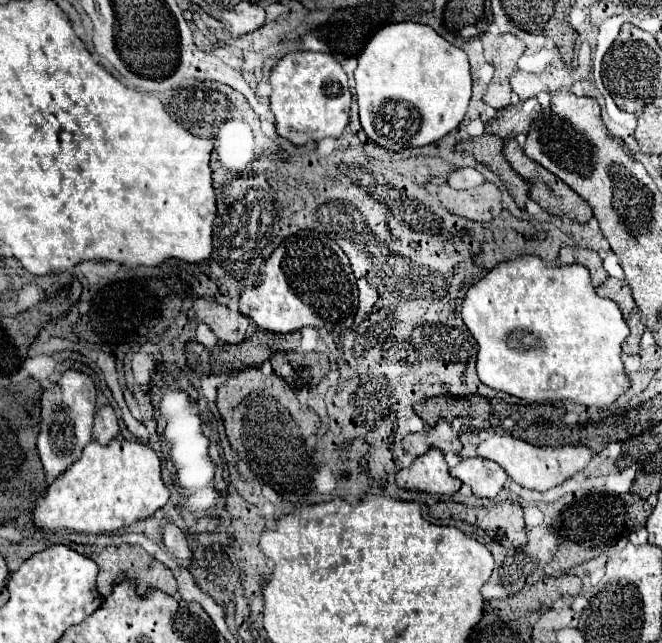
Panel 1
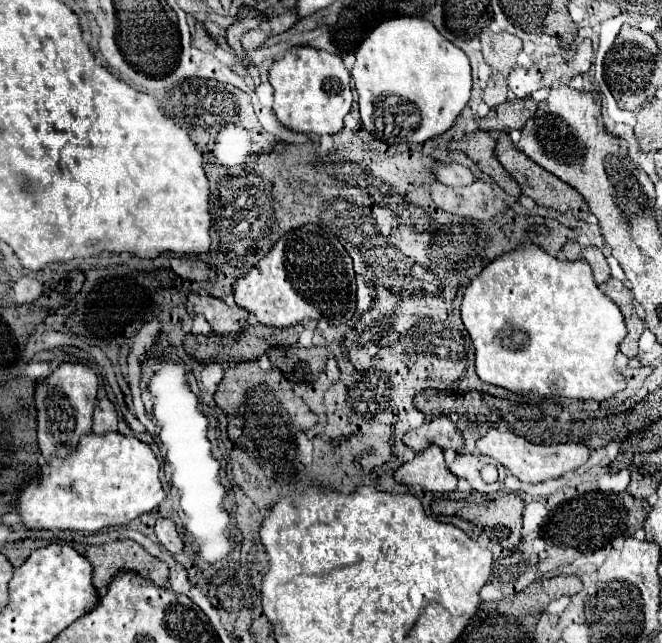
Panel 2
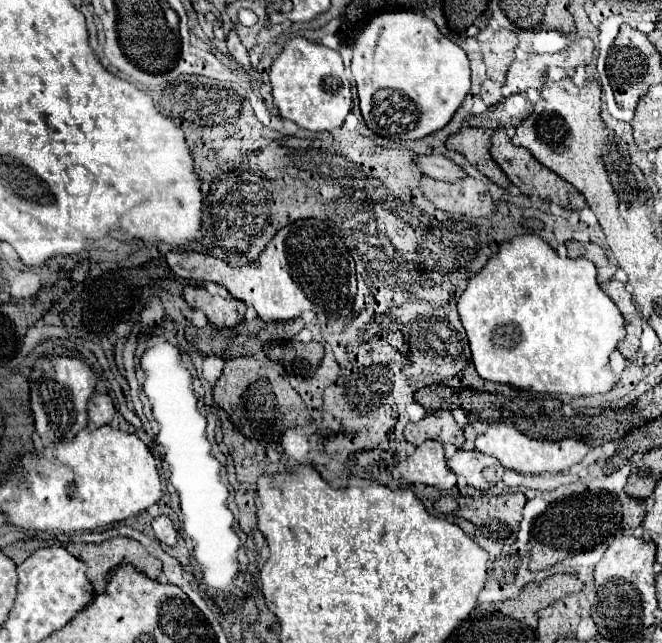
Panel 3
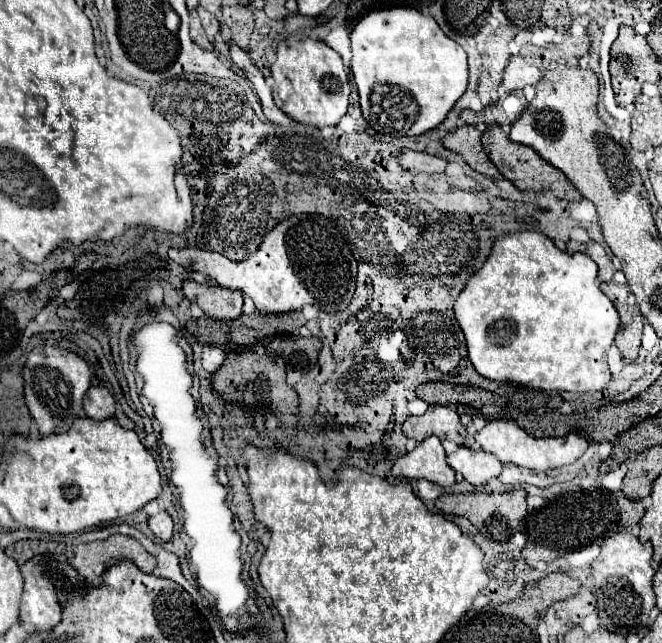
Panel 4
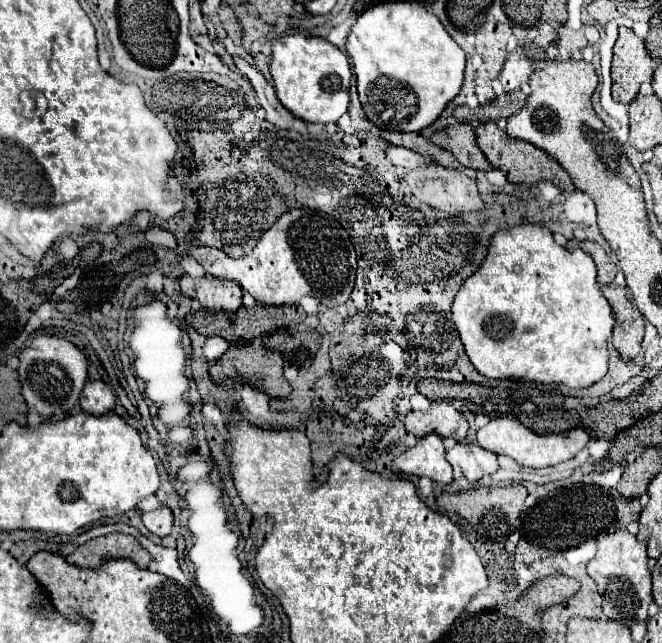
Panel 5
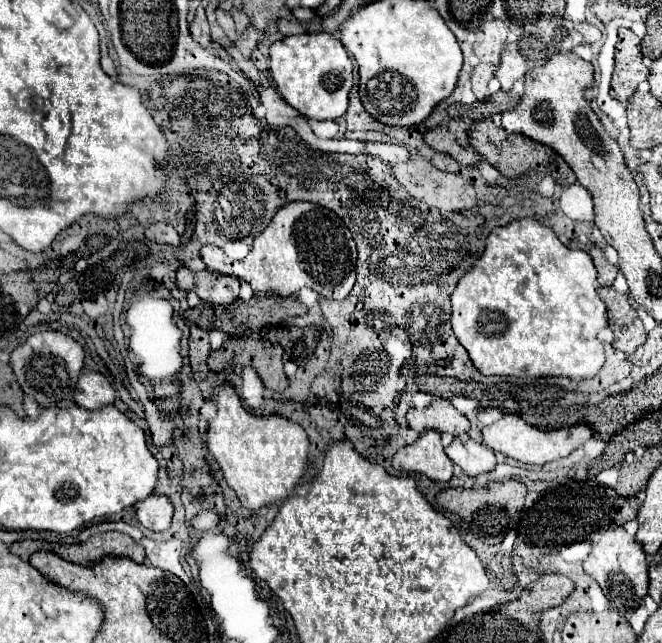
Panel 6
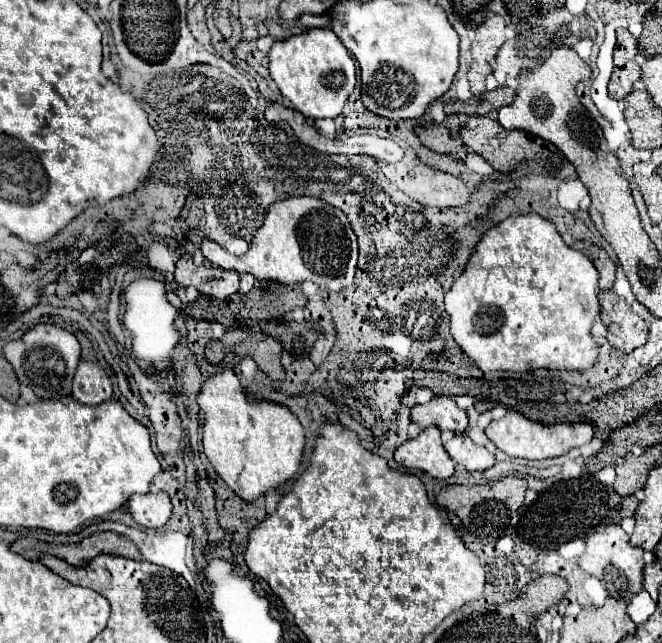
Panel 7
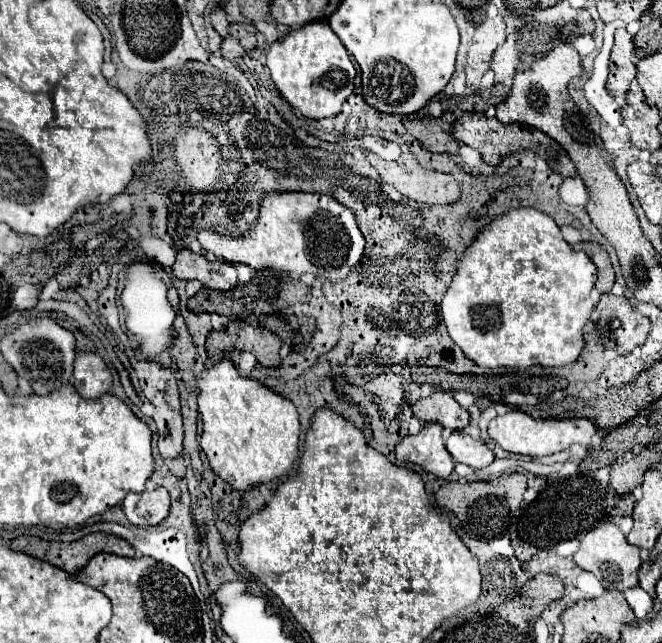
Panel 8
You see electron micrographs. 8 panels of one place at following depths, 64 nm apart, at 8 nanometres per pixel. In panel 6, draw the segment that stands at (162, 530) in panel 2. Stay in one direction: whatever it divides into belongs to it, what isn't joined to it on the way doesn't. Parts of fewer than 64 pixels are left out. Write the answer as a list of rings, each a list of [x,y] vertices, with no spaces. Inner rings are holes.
[[[152,494],[150,498],[136,504],[136,512],[138,512],[140,524],[154,532],[166,530],[172,520],[172,504],[166,496]]]

